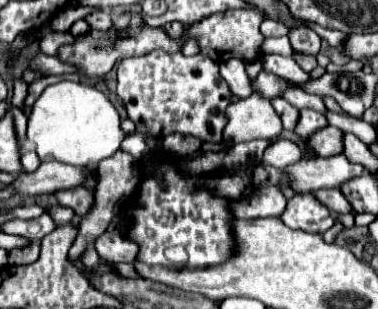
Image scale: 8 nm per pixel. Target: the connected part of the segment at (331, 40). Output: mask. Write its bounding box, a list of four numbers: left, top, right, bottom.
[308,24,348,48]

